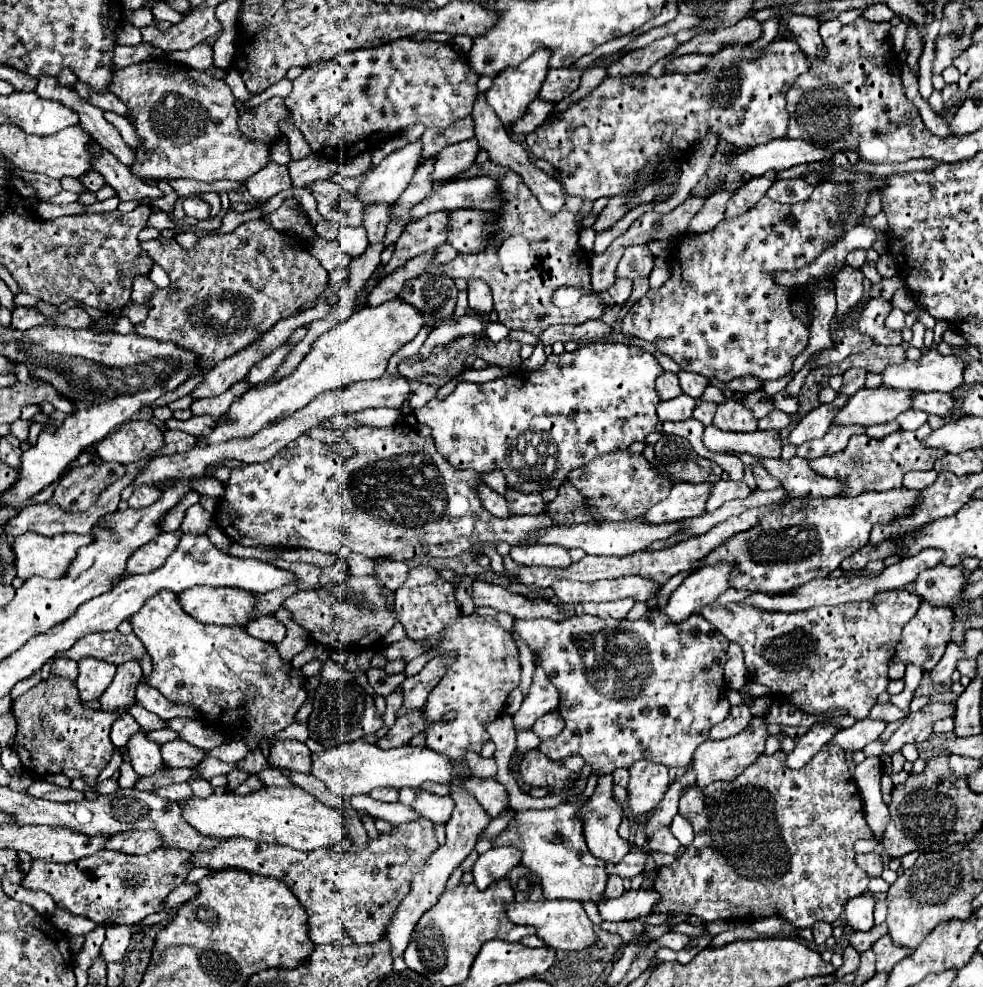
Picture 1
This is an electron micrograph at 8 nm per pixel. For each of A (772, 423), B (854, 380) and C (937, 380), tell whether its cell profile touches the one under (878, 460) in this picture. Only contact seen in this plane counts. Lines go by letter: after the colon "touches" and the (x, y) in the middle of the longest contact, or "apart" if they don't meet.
A: apart
B: apart
C: apart

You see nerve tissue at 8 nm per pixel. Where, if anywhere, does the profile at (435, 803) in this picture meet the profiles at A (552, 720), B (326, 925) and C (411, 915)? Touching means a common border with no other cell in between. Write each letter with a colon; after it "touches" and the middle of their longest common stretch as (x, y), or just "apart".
A: apart
B: touches (427, 818)
C: touches (453, 809)

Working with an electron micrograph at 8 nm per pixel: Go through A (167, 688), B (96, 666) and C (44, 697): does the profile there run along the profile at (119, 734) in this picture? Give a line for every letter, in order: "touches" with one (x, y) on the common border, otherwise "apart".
A: apart
B: apart
C: touches (110, 730)

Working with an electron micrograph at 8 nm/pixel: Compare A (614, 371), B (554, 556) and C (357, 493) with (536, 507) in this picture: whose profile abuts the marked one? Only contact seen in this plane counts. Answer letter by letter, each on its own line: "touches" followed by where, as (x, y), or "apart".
A: touches (522, 492)
B: apart
C: touches (528, 514)

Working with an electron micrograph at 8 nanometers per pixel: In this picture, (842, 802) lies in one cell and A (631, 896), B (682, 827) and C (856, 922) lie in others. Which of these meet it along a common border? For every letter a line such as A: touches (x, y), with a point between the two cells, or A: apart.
A: touches (656, 900)
B: touches (691, 826)
C: touches (849, 899)

